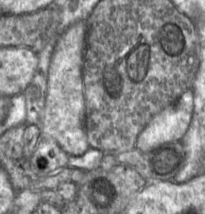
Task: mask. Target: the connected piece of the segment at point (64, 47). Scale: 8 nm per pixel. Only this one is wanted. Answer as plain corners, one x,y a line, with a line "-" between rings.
79,21
59,38
48,76
45,106
39,127
43,137
54,140
69,156
81,156
90,148
85,130
85,97
82,68
86,47
87,24

